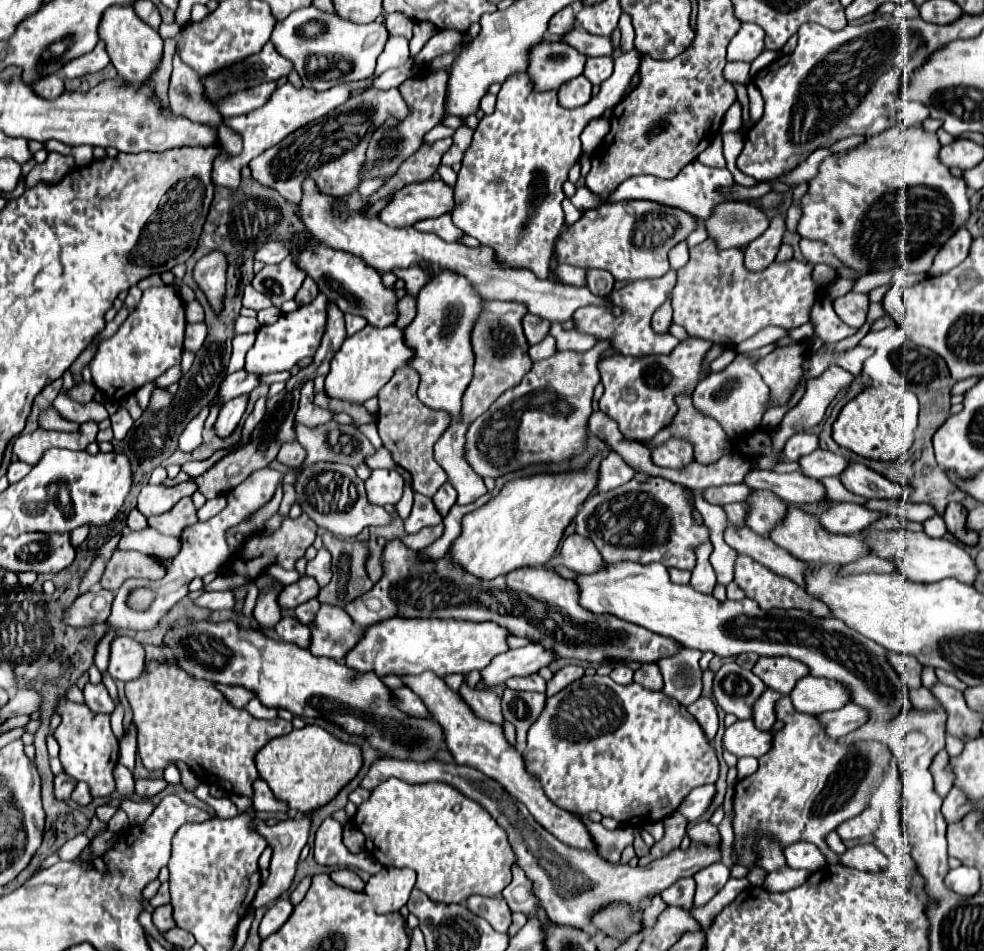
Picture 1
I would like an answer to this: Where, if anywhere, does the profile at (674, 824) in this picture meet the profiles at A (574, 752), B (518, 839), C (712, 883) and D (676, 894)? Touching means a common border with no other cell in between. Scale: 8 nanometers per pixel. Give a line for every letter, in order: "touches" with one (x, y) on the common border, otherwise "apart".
A: touches (668, 815)
B: touches (658, 859)
C: apart
D: apart

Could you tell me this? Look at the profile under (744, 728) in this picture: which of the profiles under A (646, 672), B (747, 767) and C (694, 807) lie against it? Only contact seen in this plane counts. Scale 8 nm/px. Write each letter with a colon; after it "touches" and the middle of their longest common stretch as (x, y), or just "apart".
A: apart
B: touches (748, 756)
C: apart

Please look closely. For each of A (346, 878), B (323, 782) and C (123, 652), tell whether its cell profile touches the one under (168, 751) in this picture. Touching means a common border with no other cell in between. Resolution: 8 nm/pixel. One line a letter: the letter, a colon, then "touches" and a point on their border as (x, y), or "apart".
A: apart
B: touches (262, 747)
C: touches (138, 675)

